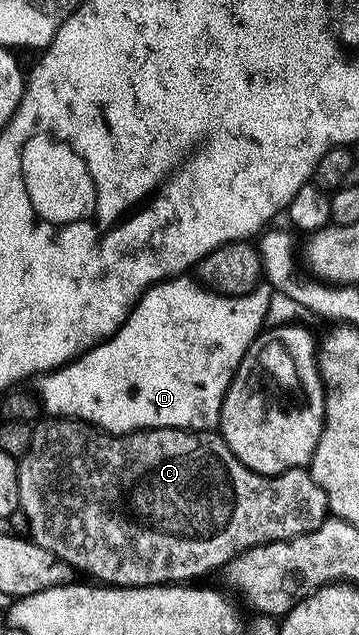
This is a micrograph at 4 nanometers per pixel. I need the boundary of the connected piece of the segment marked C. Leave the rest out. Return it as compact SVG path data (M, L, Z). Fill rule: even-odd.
M52 416L51 418L44 418L40 425L35 429L31 429L28 438L28 447L24 449L22 455L18 460L18 467L16 469L16 485L18 486L18 494L20 495L20 503L18 505L19 511L22 513L24 511L24 516L28 519L28 528L32 533L30 533L31 539L35 543L47 545L49 543L48 536L56 544L61 544L70 555L76 556L76 560L89 572L92 576L97 576L97 581L104 582L107 581L109 585L112 586L123 586L126 588L146 588L153 584L167 584L169 582L182 582L185 581L186 572L190 570L198 570L202 566L206 566L212 562L216 562L220 559L223 561L224 548L236 548L232 550L243 550L245 548L251 548L255 544L265 544L269 540L280 540L284 538L289 538L294 535L301 534L303 532L308 532L314 528L319 527L321 523L325 520L325 517L329 515L328 503L326 502L326 494L322 494L320 487L312 481L311 475L303 467L299 468L287 468L284 471L277 472L273 476L266 476L261 472L255 472L247 468L236 455L230 450L230 446L225 442L223 436L217 434L212 430L193 430L190 428L176 428L176 427L160 427L160 428L141 428L139 432L121 432L119 434L115 432L103 432L101 428L95 428L93 424L88 424L84 420L79 418L69 418L66 416ZM108 548L117 556L120 561L117 564L112 564L108 568Z

